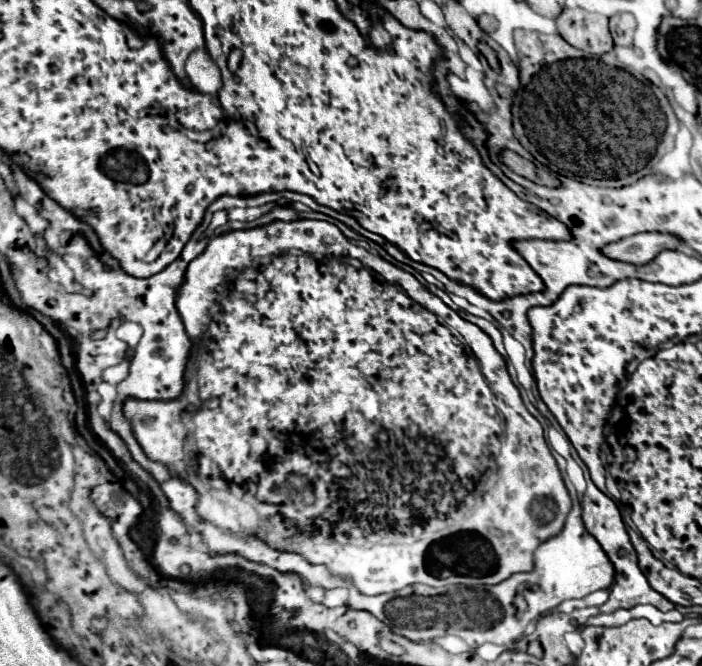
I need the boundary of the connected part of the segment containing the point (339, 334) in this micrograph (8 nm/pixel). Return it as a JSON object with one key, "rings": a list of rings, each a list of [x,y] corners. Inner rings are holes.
{"rings":[[[296,219],[296,221],[290,221],[290,223],[282,223],[282,221],[278,221],[278,223],[270,223],[270,225],[266,225],[266,227],[254,227],[254,229],[246,229],[246,231],[230,231],[230,233],[226,233],[226,235],[218,235],[216,239],[212,239],[210,243],[208,243],[208,247],[206,247],[206,251],[200,255],[200,257],[196,257],[190,265],[188,265],[188,271],[186,271],[186,281],[184,281],[184,285],[182,285],[182,289],[178,291],[178,311],[180,311],[180,315],[182,315],[182,319],[184,319],[184,325],[186,325],[186,331],[188,331],[188,335],[192,337],[192,341],[194,343],[200,343],[198,339],[206,339],[206,343],[202,343],[204,345],[204,351],[202,351],[202,355],[200,355],[200,371],[198,371],[198,387],[200,387],[200,399],[202,399],[202,407],[198,407],[196,409],[196,413],[194,413],[194,405],[186,399],[186,397],[180,397],[180,399],[176,399],[176,401],[136,401],[136,399],[128,399],[126,403],[124,403],[124,415],[128,417],[128,421],[134,425],[132,429],[134,429],[134,435],[136,435],[136,439],[138,439],[138,443],[142,445],[142,449],[144,449],[144,453],[150,457],[150,459],[154,459],[154,461],[160,461],[160,463],[166,463],[172,471],[176,471],[176,473],[180,473],[180,477],[182,479],[186,479],[188,483],[192,483],[198,491],[200,491],[200,503],[198,503],[198,513],[202,515],[202,519],[206,519],[206,521],[210,521],[210,523],[214,523],[214,525],[218,525],[220,529],[224,529],[224,531],[228,531],[228,533],[232,533],[232,535],[252,535],[252,533],[256,533],[260,539],[266,539],[266,543],[270,543],[270,547],[274,547],[274,549],[282,549],[282,551],[296,551],[296,553],[300,553],[300,555],[306,555],[306,559],[310,561],[310,563],[324,563],[332,573],[336,573],[336,575],[342,575],[342,577],[348,577],[348,579],[352,579],[352,583],[356,585],[356,589],[358,591],[362,591],[364,595],[378,595],[378,593],[392,593],[392,591],[398,591],[398,589],[404,589],[406,585],[412,585],[412,583],[426,583],[426,585],[434,585],[434,587],[448,587],[448,585],[464,585],[464,587],[480,587],[480,585],[494,585],[494,583],[500,583],[500,581],[504,581],[506,577],[510,577],[512,573],[518,573],[518,571],[530,571],[532,569],[532,553],[534,553],[534,549],[542,543],[542,541],[546,541],[550,535],[558,535],[558,531],[562,531],[562,523],[564,523],[564,519],[566,519],[566,515],[568,515],[568,511],[570,511],[570,507],[572,507],[572,501],[570,501],[570,495],[568,495],[568,491],[566,491],[566,487],[564,487],[564,481],[562,481],[562,477],[560,477],[560,471],[558,471],[558,465],[556,465],[556,461],[554,461],[554,457],[550,455],[550,449],[548,449],[548,445],[546,445],[546,441],[544,441],[544,435],[542,435],[542,425],[528,413],[528,409],[524,407],[524,403],[522,403],[522,399],[520,399],[520,393],[518,393],[518,389],[514,387],[514,383],[510,381],[510,375],[508,375],[508,371],[506,371],[506,361],[502,359],[502,355],[494,349],[494,345],[492,345],[492,341],[490,341],[490,337],[486,335],[486,333],[482,333],[476,325],[472,325],[472,323],[468,323],[468,321],[464,321],[456,311],[452,311],[450,307],[446,307],[436,295],[432,295],[432,293],[428,293],[424,286],[421,283],[418,283],[410,273],[406,273],[406,271],[402,271],[402,269],[398,269],[398,267],[394,267],[394,265],[390,265],[390,263],[386,263],[384,259],[380,259],[380,256],[368,253],[366,249],[352,243],[352,241],[348,241],[342,233],[340,233],[340,229],[336,227],[336,225],[332,225],[332,223],[328,223],[328,221],[310,221],[310,219]],[[330,255],[338,255],[338,257],[350,257],[350,259],[358,259],[360,263],[363,264],[364,267],[362,269],[356,269],[356,267],[352,267],[350,265],[350,261],[346,261],[346,259],[338,259],[338,257],[330,257],[330,259],[314,259],[314,257],[330,257]],[[206,303],[214,303],[214,307],[210,307],[210,315],[206,315]],[[448,327],[454,327],[462,337],[464,337],[464,341],[466,341],[466,345],[472,349],[472,353],[462,345],[462,341],[458,341],[454,335],[452,335],[452,331],[448,329]],[[492,393],[504,403],[504,405],[496,405],[494,407],[494,403],[492,403]],[[184,413],[188,413],[186,416],[186,428],[189,431],[189,438],[188,444],[194,446],[190,457],[194,460],[194,463],[189,465],[187,469],[184,471],[184,465],[186,465],[186,461],[184,461],[184,441],[186,441],[186,435],[184,435],[184,425],[182,425],[182,421],[180,421],[180,417],[184,415]],[[144,417],[150,417],[152,419],[152,423],[148,423],[148,425],[144,425],[142,423],[142,419]],[[502,417],[504,417],[504,423],[506,423],[506,443],[504,443],[504,449],[502,449],[502,453],[500,453],[500,457],[496,459],[496,465],[498,465],[498,469],[494,469],[494,471],[488,471],[488,477],[486,477],[486,489],[484,489],[484,493],[482,493],[482,501],[480,501],[480,505],[476,505],[474,507],[474,511],[470,511],[470,503],[466,501],[466,497],[472,493],[472,489],[476,487],[476,483],[480,481],[480,475],[492,465],[492,451],[496,449],[498,451],[498,447],[500,447],[500,441],[498,441],[498,435],[502,433]],[[298,427],[298,431],[302,431],[302,435],[314,435],[314,439],[298,439],[298,443],[294,443],[294,451],[282,451],[282,447],[278,447],[278,439],[274,439],[274,437],[279,438],[281,441],[287,440],[291,435],[292,431]],[[408,477],[434,477],[434,489],[430,491],[430,493],[426,493],[426,489],[402,489],[400,493],[402,493],[402,499],[388,499],[390,503],[372,503],[372,515],[378,515],[378,519],[382,519],[382,523],[374,523],[374,527],[382,527],[384,531],[386,531],[386,525],[392,525],[394,527],[394,523],[398,521],[398,513],[396,511],[390,511],[390,509],[412,509],[412,527],[410,533],[399,533],[399,532],[388,532],[387,534],[380,534],[378,532],[371,532],[366,534],[357,535],[354,537],[354,533],[362,533],[362,529],[368,529],[368,527],[362,527],[362,523],[364,521],[368,521],[368,517],[362,517],[360,519],[360,515],[364,513],[364,511],[358,511],[358,507],[354,507],[354,503],[346,503],[346,499],[342,499],[342,515],[336,515],[336,511],[340,511],[340,493],[344,493],[344,491],[390,491],[392,493],[392,481],[408,481]],[[319,531],[342,531],[342,534],[335,534],[331,533],[329,535],[323,535]]]}

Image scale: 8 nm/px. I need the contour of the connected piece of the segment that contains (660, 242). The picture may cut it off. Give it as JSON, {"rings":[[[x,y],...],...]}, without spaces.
{"rings":[[[638,233],[604,247],[604,255],[626,263],[650,263],[660,251],[678,249],[682,241],[670,233]]]}

